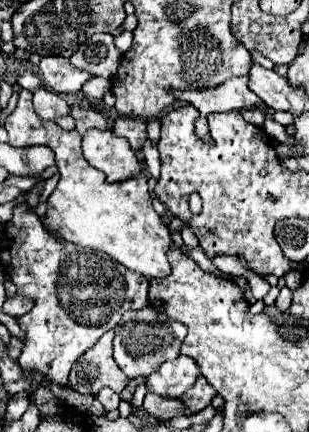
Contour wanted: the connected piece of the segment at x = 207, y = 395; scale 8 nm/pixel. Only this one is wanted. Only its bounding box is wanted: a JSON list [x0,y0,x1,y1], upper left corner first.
[180,377,216,415]

